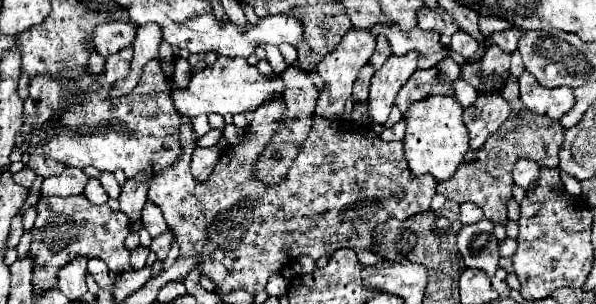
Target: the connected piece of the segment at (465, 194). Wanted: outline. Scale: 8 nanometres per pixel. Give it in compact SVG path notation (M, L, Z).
M509 76L501 96L513 106L511 116L501 124L501 128L493 136L489 136L489 140L485 142L485 146L481 150L469 150L465 154L457 172L449 180L437 184L437 192L443 194L445 198L459 202L459 204L473 202L485 212L487 220L491 220L493 224L507 226L509 224L507 204L513 198L513 194L511 194L511 190L513 190L513 176L511 176L513 164L519 158L527 158L537 162L540 167L557 168L559 148L563 144L563 128L555 120L549 120L545 116L537 116L537 114L529 112L527 108L521 108L521 102L517 96L517 78L515 76Z

